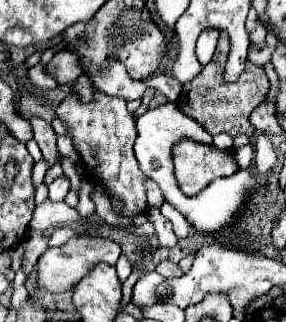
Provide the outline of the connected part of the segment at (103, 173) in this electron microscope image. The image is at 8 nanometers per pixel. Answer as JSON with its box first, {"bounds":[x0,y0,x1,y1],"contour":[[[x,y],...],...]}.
{"bounds":[55,91,149,217],"contour":[[[103,91],[95,93],[93,103],[81,103],[75,95],[69,95],[55,109],[55,113],[69,127],[67,133],[85,165],[85,177],[105,185],[111,197],[117,197],[123,203],[121,213],[125,217],[135,217],[145,213],[147,211],[145,183],[149,181],[149,177],[145,177],[145,173],[139,169],[133,153],[137,131],[135,131],[135,119],[127,111],[125,101],[119,97],[105,95]]]}

